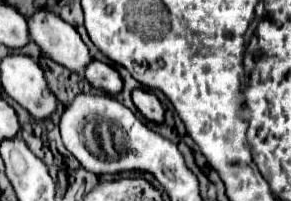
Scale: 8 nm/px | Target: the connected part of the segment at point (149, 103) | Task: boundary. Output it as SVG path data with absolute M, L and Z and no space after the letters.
M135 90L133 92L133 104L137 106L137 110L149 120L149 122L155 122L155 124L163 124L163 106L161 102L157 100L155 94L147 92L147 90Z

